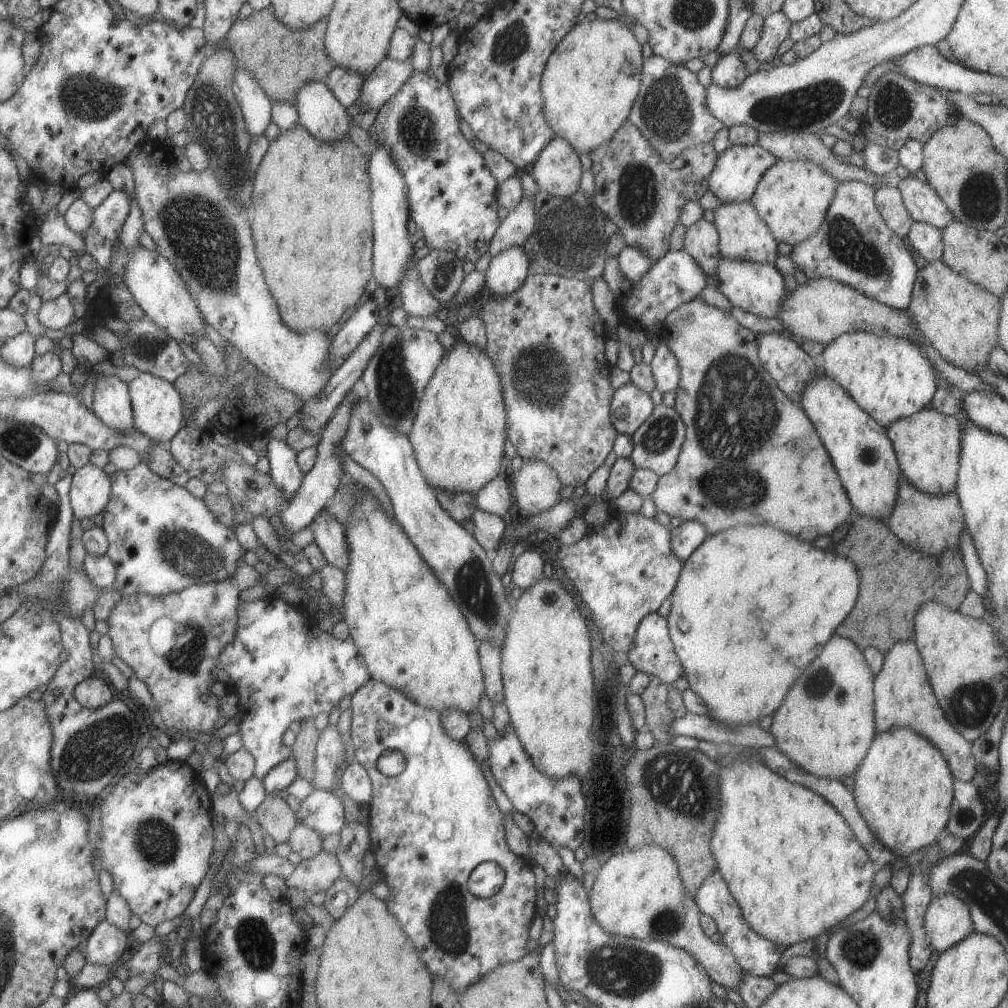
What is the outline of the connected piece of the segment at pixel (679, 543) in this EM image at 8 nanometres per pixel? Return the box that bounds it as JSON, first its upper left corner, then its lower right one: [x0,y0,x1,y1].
[670,520,708,562]

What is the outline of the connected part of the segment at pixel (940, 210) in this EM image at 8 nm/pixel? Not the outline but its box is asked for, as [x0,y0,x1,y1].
[894,173,953,231]

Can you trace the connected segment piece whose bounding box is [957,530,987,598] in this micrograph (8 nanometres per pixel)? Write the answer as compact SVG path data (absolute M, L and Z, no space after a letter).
M963 530L959 534L959 542L957 548L962 555L965 571L967 572L969 589L975 592L979 597L985 598L987 594L987 580L985 580L985 570L981 566L981 562L977 557L971 534L967 530Z

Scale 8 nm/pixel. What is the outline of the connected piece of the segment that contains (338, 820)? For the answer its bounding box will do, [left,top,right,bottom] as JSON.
[294,789,346,837]

